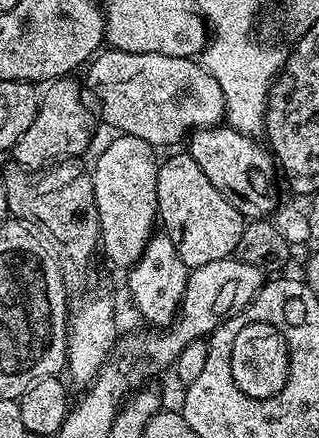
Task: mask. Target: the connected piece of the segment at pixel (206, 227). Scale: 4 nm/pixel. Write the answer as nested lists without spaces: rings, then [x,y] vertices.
[[[186,151],[176,152],[180,153],[166,158],[165,161],[163,158],[159,162],[157,171],[158,221],[161,226],[164,224],[163,232],[174,243],[182,263],[186,263],[189,270],[194,270],[206,263],[214,263],[218,259],[233,256],[238,247],[239,237],[243,233],[246,218],[220,194],[218,187],[214,187],[214,183],[210,183],[210,179],[206,179],[202,167],[198,167],[198,163],[194,163],[190,154]]]

